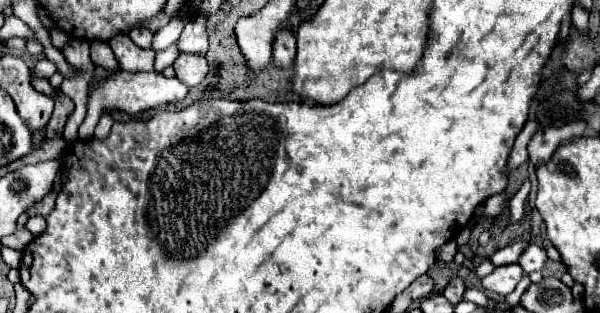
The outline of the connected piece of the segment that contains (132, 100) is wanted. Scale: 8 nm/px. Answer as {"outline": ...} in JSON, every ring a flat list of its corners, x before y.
{"outline":[[118,72,118,74,106,76,104,80,100,80,94,86,94,90,88,96,88,114,78,129,78,137,86,140,93,136,94,128,96,128,96,124,106,108,118,108,118,110,124,110,128,116,136,116,136,114,150,110,150,108,176,104,176,102,184,100,186,94,188,94,188,86,182,84,178,78,166,78,166,76,156,74,156,72,136,72,136,74]]}

